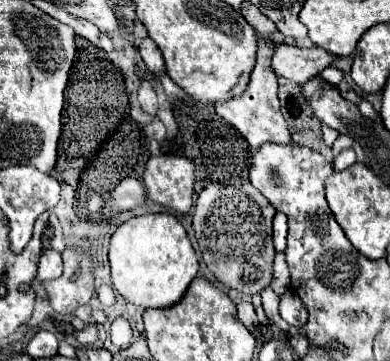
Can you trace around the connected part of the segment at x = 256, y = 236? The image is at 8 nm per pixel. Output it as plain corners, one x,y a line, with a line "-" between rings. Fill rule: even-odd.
249,182
239,186
209,184
197,198
193,230
203,254
203,262
213,276
243,294
257,294
269,286
273,274
271,222
275,210

